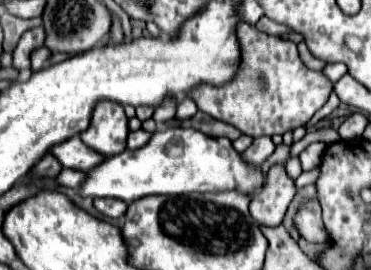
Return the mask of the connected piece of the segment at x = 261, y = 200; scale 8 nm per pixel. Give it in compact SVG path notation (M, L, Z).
M274 164L266 174L266 184L252 196L250 216L264 226L278 226L286 214L288 204L296 194L294 180L286 174L284 164Z

